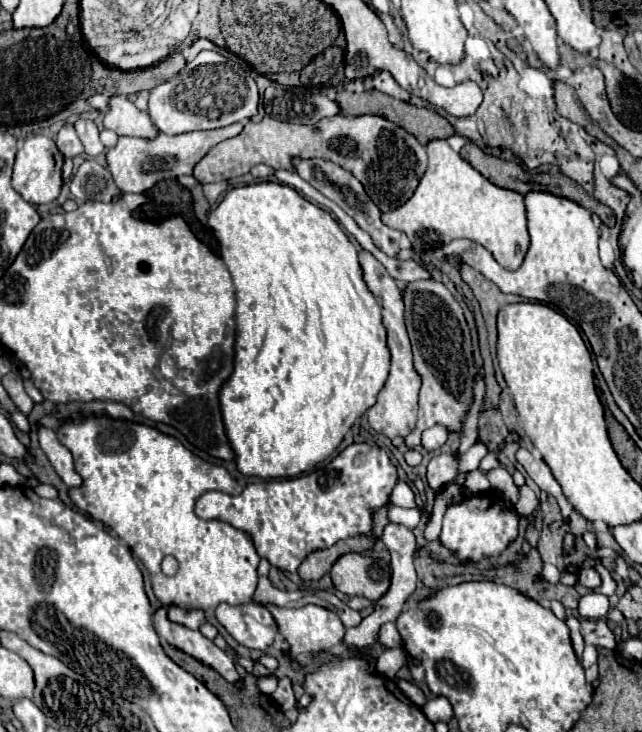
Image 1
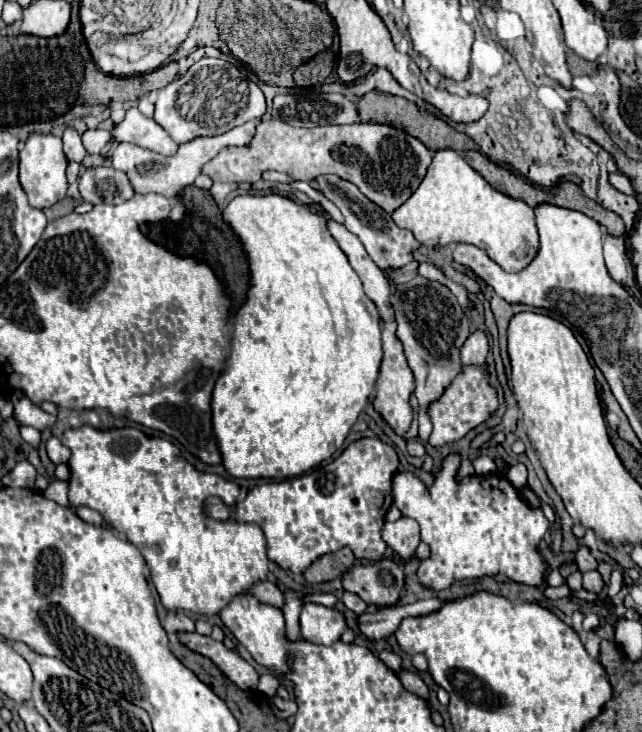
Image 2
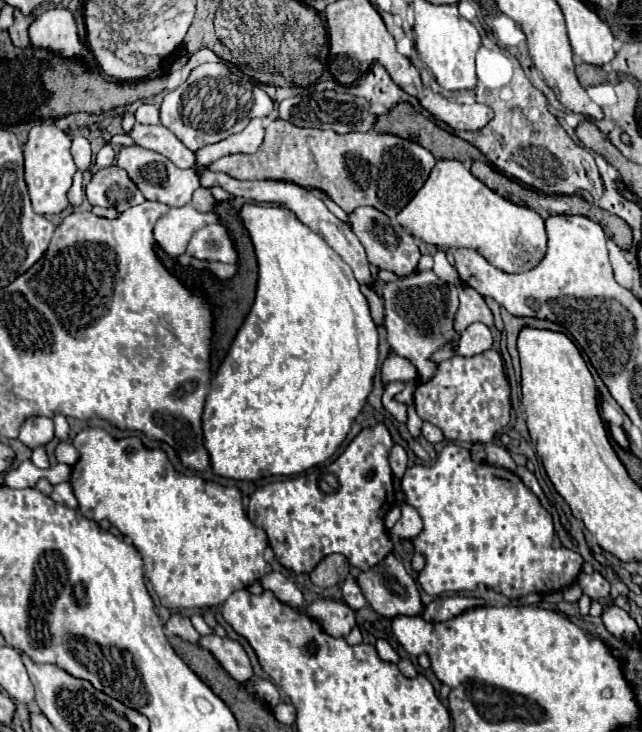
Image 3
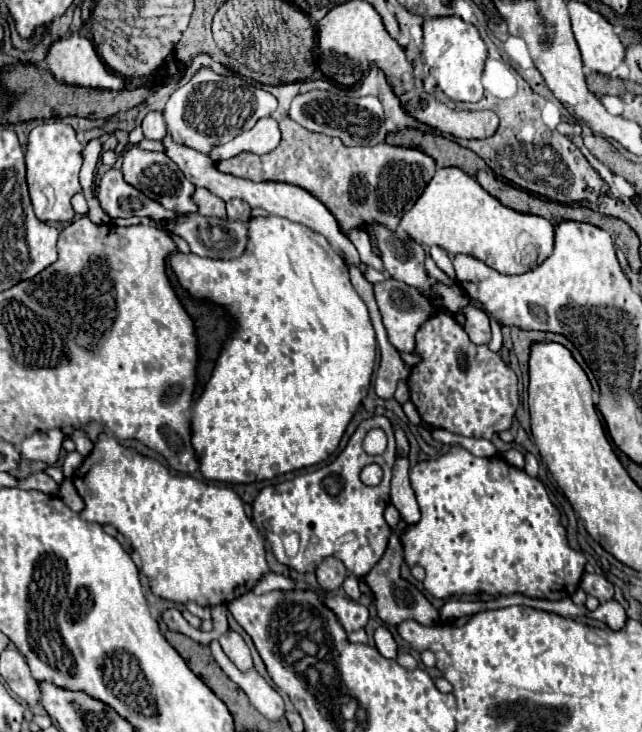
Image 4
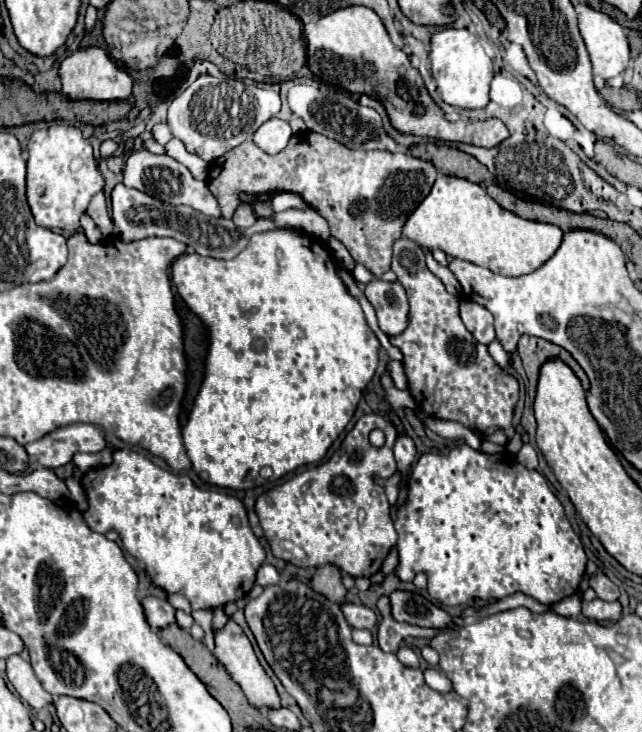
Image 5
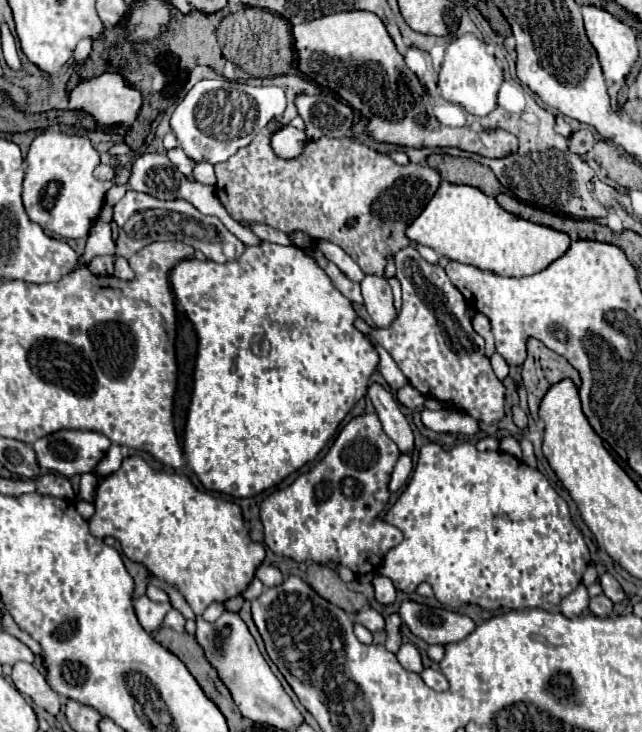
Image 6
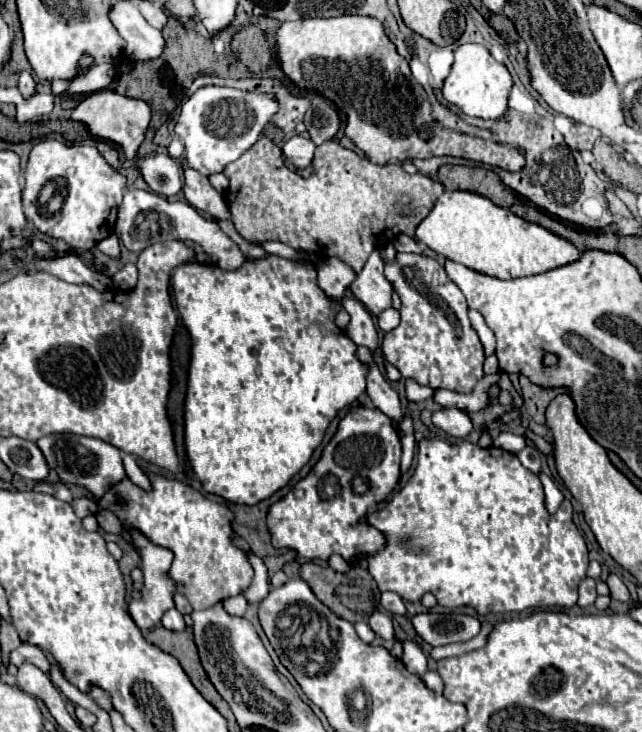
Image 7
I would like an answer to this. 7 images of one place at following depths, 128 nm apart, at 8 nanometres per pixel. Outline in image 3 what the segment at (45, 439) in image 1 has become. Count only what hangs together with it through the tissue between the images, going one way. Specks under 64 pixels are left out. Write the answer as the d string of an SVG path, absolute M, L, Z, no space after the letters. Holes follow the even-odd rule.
M60 442L58 448L56 448L56 458L58 458L58 462L62 462L62 464L74 466L76 460L80 458L80 454L78 454L78 450L72 446L72 442Z

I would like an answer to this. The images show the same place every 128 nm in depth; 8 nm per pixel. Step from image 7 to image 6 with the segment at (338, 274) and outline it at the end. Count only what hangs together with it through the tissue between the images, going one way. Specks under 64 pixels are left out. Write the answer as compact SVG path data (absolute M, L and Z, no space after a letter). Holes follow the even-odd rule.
M326 242L326 258L328 258L330 262L334 262L334 264L340 268L340 272L346 274L350 280L360 282L360 280L364 278L364 274L360 272L360 266L358 266L340 246Z

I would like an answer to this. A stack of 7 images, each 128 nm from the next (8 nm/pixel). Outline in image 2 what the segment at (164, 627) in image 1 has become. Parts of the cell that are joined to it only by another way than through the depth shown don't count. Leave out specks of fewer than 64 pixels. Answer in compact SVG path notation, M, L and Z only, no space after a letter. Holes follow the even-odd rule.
M196 632L178 634L178 640L184 646L192 648L194 652L200 652L202 656L208 656L238 688L256 690L260 676L238 652L228 650L222 642L216 642L210 636L200 636Z

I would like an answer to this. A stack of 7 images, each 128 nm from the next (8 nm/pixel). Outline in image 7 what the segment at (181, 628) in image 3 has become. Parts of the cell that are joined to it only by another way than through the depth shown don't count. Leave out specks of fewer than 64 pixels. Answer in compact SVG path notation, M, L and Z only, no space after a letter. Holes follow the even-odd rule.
M130 530L130 536L132 536L132 544L136 548L136 552L140 554L140 560L142 560L142 572L144 572L144 588L142 588L142 596L140 600L132 600L128 604L128 614L132 616L132 620L136 622L136 626L140 630L150 630L154 628L160 618L164 616L166 610L174 608L174 594L180 590L180 586L170 578L168 570L172 566L172 560L174 560L174 554L168 550L168 548L162 548L162 546L156 546L152 544L142 532L138 530Z

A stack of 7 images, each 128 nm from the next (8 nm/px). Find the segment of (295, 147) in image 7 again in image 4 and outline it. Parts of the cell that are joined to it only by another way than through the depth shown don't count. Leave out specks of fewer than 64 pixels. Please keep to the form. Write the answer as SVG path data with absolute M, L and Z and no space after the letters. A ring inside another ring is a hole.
M260 118L252 130L236 136L228 144L215 146L209 156L214 162L219 162L236 156L240 152L268 154L280 144L280 138L282 138L282 132L278 122L274 118Z

